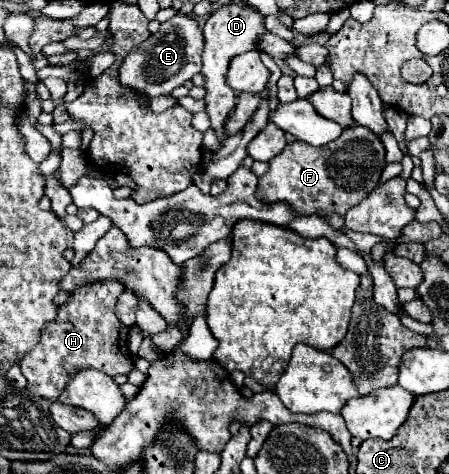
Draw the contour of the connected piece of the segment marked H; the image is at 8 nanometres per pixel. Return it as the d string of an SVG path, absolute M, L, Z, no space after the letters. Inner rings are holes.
M114 280L94 282L74 290L70 300L60 306L56 320L44 326L38 346L20 362L28 390L34 396L56 402L72 374L80 372L80 368L94 368L108 376L128 374L134 368L132 354L128 352L128 328L120 324L114 312L120 292L124 292L124 286Z

